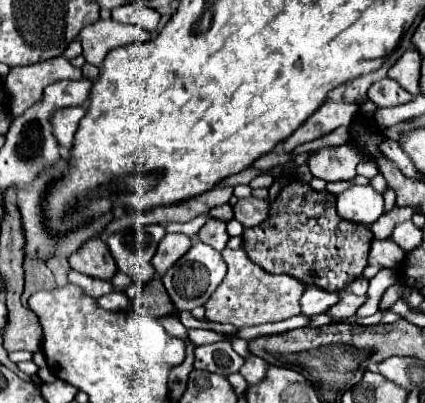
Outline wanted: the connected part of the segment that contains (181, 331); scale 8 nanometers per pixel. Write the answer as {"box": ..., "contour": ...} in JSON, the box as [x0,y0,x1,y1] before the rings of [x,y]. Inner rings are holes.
{"box":[160,311,186,339],"contour":[[[174,311],[174,317],[162,317],[160,321],[162,321],[162,327],[168,329],[170,335],[186,339],[186,327],[180,323],[180,319],[178,319],[178,311]]]}

